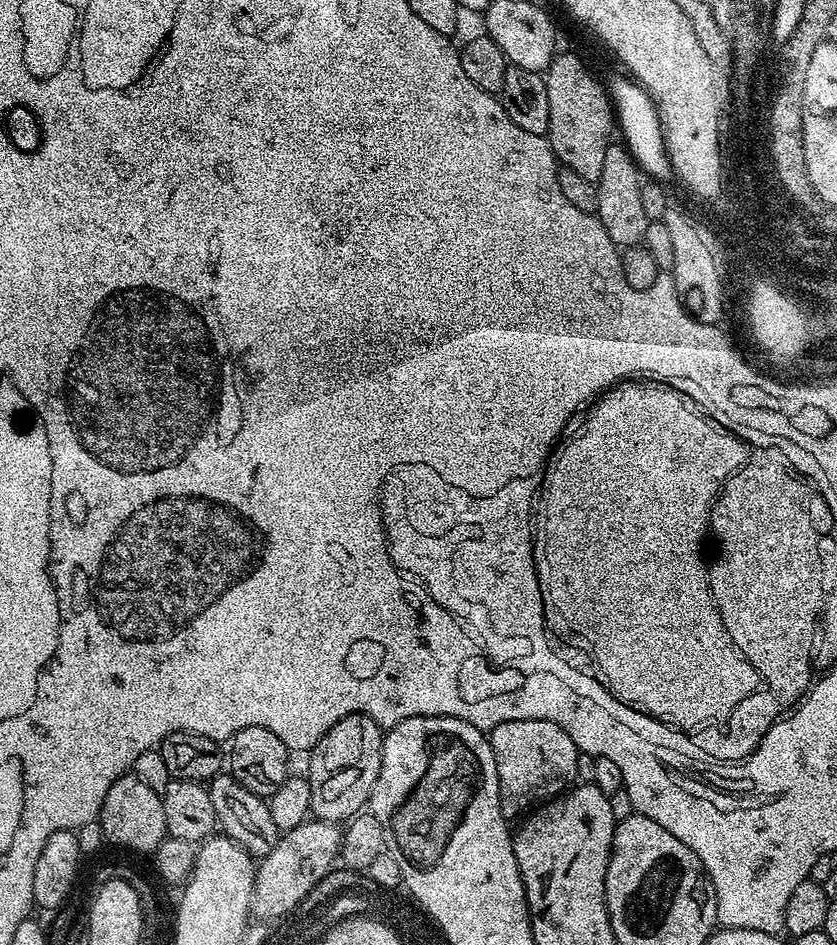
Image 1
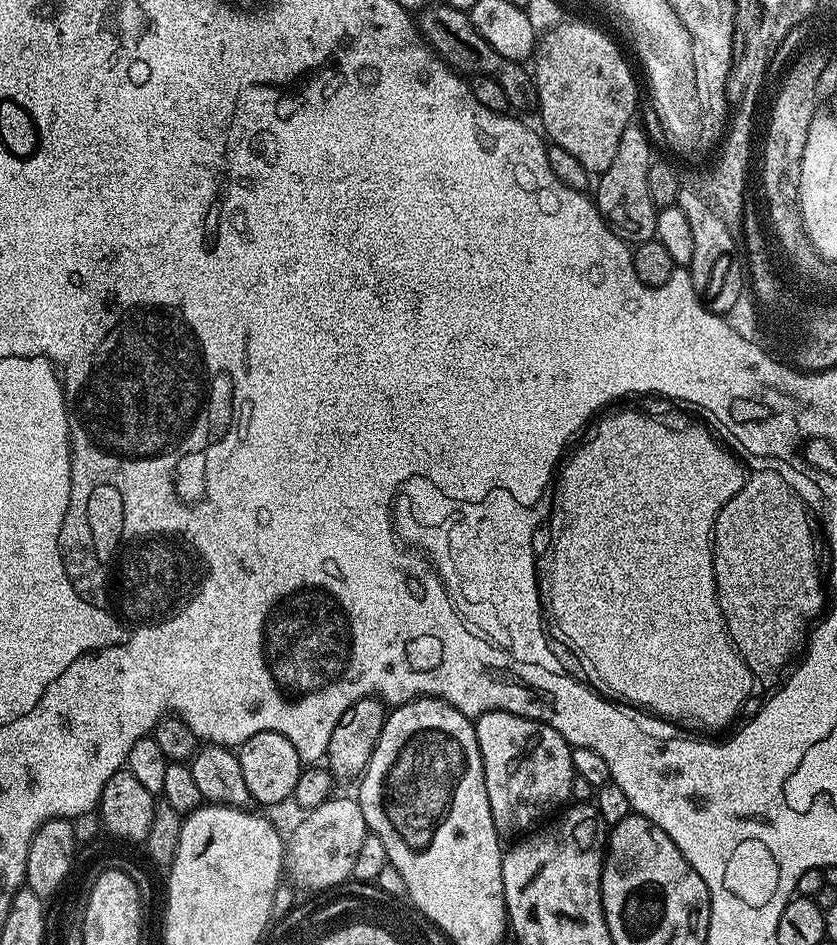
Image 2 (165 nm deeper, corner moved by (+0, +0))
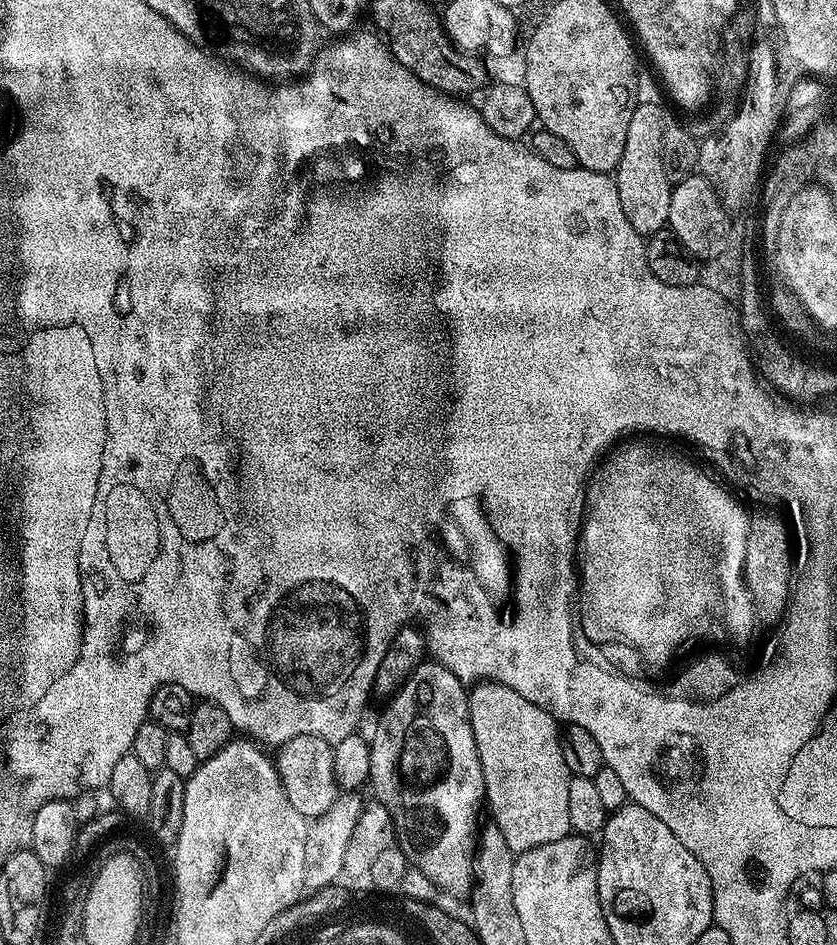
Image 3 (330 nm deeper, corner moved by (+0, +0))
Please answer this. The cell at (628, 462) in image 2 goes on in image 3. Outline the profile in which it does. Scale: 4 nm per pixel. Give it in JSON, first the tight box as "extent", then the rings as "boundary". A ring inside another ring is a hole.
{"extent":[578,444,750,666],"boundary":[[[623,444],[613,447],[597,463],[586,484],[586,511],[578,537],[578,593],[580,592],[578,624],[588,624],[588,632],[592,632],[596,640],[608,640],[608,636],[620,636],[620,640],[628,640],[628,644],[636,644],[636,648],[640,648],[639,659],[645,665],[652,666],[663,663],[665,656],[672,656],[672,648],[676,648],[676,644],[680,644],[684,636],[704,636],[704,632],[716,632],[716,636],[724,636],[726,626],[718,624],[718,620],[724,620],[724,610],[718,608],[726,608],[722,606],[724,598],[742,598],[742,596],[726,596],[726,594],[744,592],[736,588],[741,588],[740,559],[746,558],[750,519],[748,520],[747,510],[710,473],[703,472],[694,461],[687,460],[682,453],[675,452],[672,448],[663,448],[660,444]],[[694,580],[700,580],[700,600],[694,593]]]}

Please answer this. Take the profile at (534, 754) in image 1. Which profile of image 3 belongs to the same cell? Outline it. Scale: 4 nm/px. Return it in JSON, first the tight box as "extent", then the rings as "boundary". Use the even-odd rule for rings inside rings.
{"extent":[468,682,573,854],"boundary":[[[484,682],[471,689],[468,713],[484,775],[486,808],[492,811],[491,823],[506,838],[506,846],[519,854],[569,836],[573,831],[569,817],[572,776],[562,758],[562,728],[557,720],[545,708]]]}

